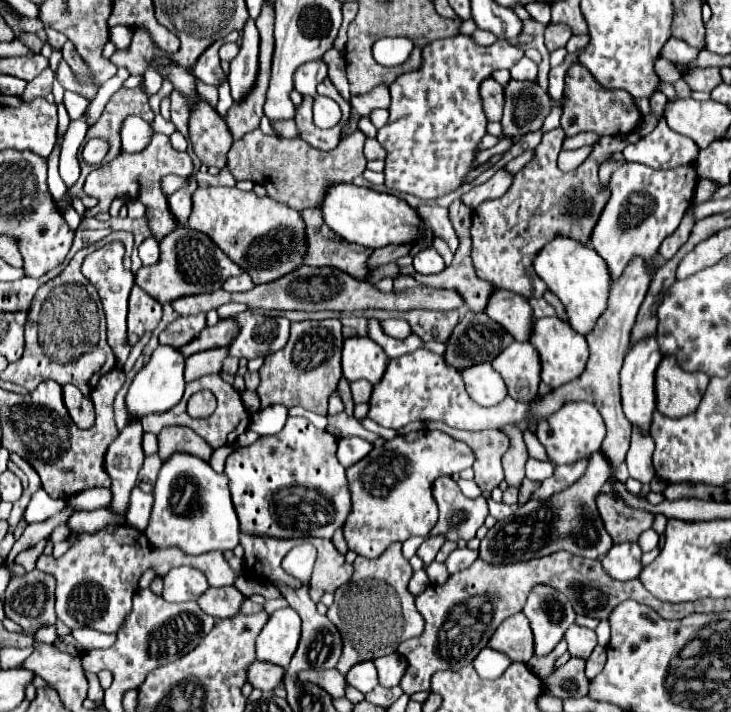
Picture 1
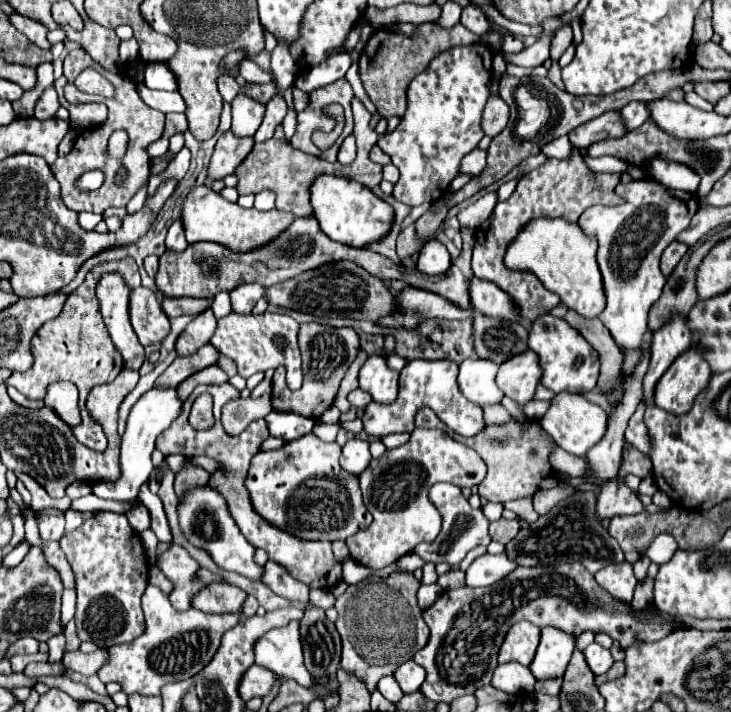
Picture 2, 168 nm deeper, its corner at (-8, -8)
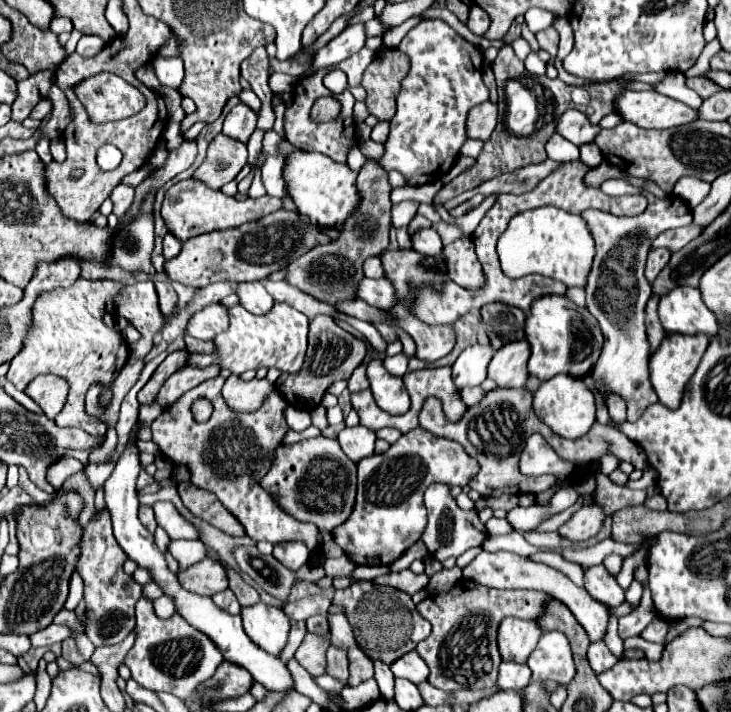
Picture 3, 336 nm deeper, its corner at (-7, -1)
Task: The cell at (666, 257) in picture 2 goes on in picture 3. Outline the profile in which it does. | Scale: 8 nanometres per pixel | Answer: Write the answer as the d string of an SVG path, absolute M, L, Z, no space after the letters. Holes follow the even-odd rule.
M660 247L660 249L652 249L648 255L648 263L646 263L646 277L648 281L654 281L658 277L658 273L662 271L662 267L670 261L670 249Z

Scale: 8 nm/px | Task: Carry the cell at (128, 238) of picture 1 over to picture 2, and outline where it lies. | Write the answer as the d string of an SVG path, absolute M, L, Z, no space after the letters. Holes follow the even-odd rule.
M125 258L125 260L119 260L119 262L107 262L107 264L95 266L87 274L85 282L69 294L61 314L57 318L45 322L39 328L39 332L35 334L35 338L31 340L31 350L33 350L33 356L35 356L35 364L25 372L13 372L7 380L7 384L15 386L25 398L43 398L45 396L45 386L49 386L49 382L57 382L57 380L73 382L79 392L81 413L81 424L71 428L73 436L79 442L83 442L87 448L93 448L93 450L99 450L99 452L107 446L107 438L105 438L101 426L97 426L89 418L89 414L85 410L85 398L87 398L87 394L93 386L115 380L117 374L124 368L121 354L113 346L109 330L103 322L99 300L97 300L97 294L95 294L97 282L107 272L117 272L117 274L123 276L123 280L139 280L139 284L141 284L139 270L137 270L137 264L135 264L133 258Z

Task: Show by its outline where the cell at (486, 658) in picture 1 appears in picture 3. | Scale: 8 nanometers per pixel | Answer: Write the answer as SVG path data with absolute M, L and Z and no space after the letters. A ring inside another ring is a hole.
M502 661L500 671L498 671L498 689L514 689L522 691L530 683L530 671L528 665L512 663L512 661Z

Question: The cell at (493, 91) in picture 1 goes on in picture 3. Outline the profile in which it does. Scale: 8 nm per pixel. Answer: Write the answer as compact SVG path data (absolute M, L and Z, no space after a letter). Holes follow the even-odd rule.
M492 101L476 105L468 113L468 123L466 123L468 137L482 139L482 141L488 139L488 135L492 135L496 127L496 121L498 121L498 107Z

